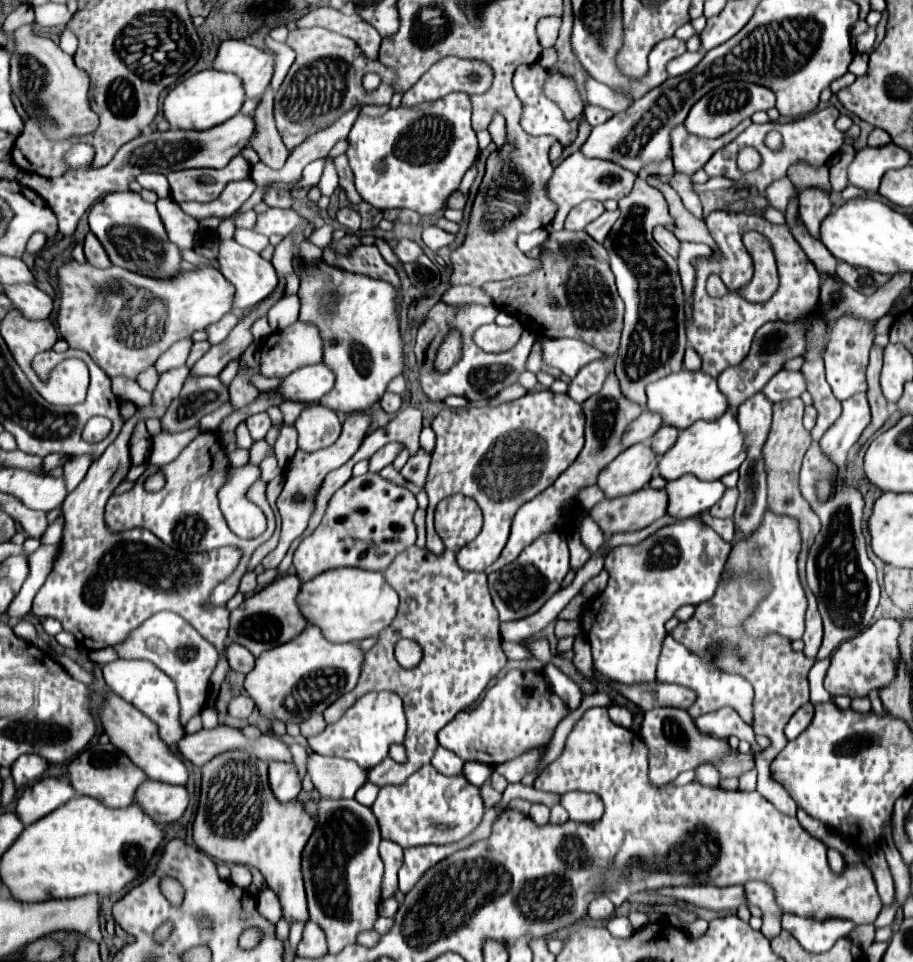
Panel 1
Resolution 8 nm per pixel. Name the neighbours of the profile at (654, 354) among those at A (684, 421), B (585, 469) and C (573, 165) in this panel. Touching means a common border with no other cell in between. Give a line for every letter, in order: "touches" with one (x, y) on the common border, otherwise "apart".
A: touches (658, 379)
B: touches (623, 392)
C: touches (631, 188)

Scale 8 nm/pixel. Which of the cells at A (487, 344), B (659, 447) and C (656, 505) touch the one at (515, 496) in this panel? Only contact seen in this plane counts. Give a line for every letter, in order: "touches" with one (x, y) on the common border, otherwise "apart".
A: apart
B: apart
C: apart

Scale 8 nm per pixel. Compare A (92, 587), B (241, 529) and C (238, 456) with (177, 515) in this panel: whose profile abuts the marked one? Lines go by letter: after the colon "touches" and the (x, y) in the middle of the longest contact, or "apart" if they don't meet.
A: touches (178, 549)
B: touches (249, 501)
C: touches (230, 460)

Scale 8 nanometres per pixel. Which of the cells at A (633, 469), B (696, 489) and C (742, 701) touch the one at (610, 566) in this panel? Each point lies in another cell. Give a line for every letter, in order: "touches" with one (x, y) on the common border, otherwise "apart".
A: apart
B: touches (688, 517)
C: touches (658, 657)

